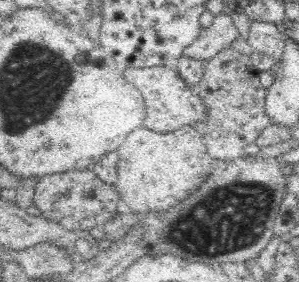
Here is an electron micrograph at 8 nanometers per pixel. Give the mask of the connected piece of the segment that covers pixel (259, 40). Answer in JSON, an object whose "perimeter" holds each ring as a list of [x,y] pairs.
{"perimeter":[[[266,21],[251,22],[251,30],[246,41],[253,51],[271,56],[278,61],[283,54],[283,35],[277,24]]]}

